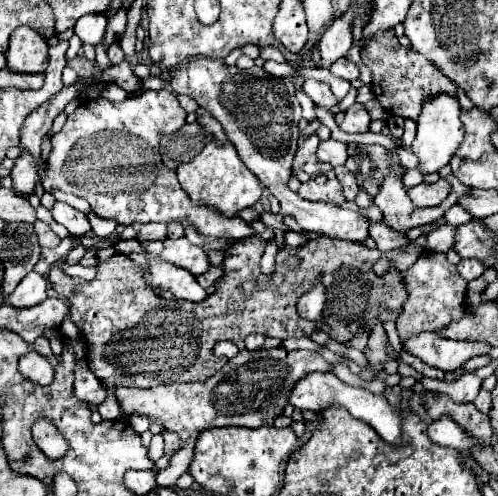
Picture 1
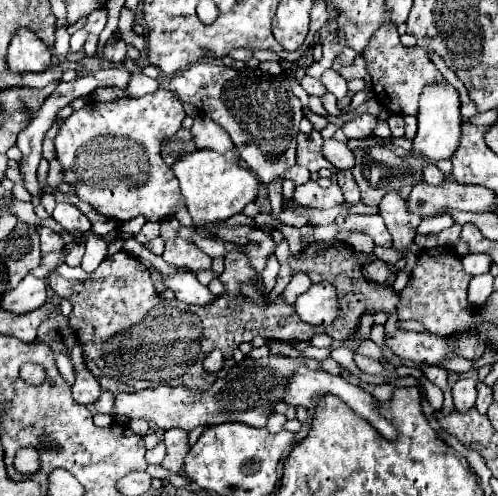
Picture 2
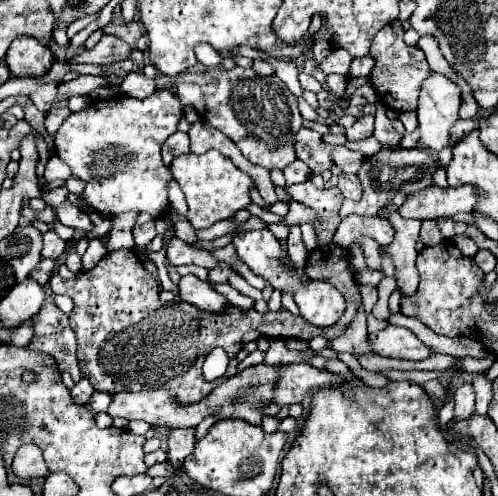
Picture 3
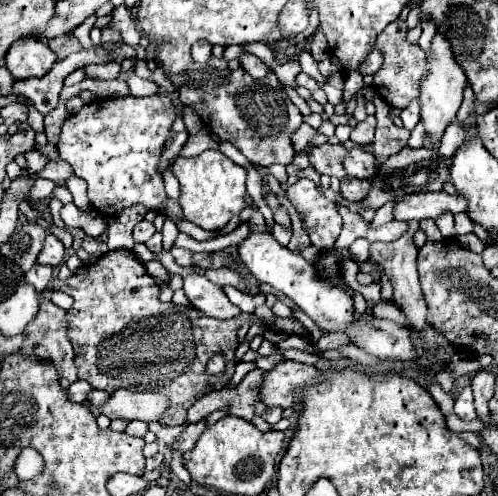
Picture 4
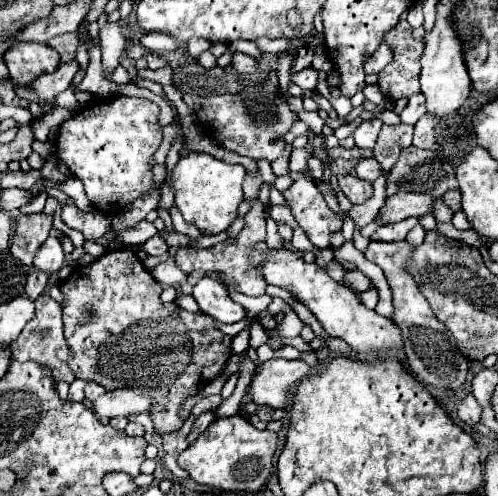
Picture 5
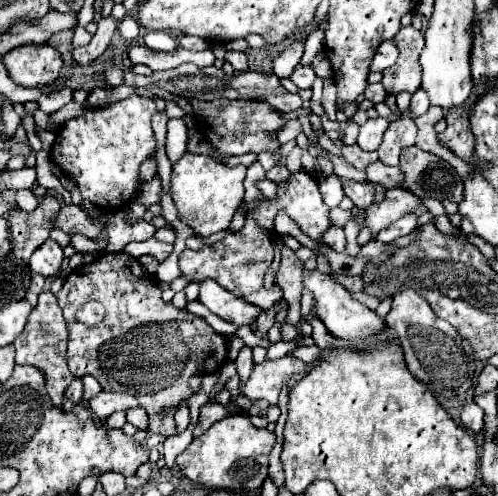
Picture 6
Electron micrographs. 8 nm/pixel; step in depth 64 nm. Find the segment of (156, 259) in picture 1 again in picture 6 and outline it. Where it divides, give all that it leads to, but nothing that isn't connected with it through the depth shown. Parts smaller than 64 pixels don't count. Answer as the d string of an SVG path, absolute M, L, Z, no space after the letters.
M202 280L200 282L200 294L198 300L216 316L222 320L236 324L236 326L248 326L256 320L260 310L242 298L236 298L232 292L224 290L214 280Z

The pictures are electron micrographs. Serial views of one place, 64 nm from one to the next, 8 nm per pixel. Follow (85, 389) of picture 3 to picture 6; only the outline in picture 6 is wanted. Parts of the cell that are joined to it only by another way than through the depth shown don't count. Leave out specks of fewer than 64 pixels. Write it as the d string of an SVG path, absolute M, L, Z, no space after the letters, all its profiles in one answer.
M74 378L74 382L66 388L66 396L68 396L74 404L82 402L82 380L80 380L80 378Z

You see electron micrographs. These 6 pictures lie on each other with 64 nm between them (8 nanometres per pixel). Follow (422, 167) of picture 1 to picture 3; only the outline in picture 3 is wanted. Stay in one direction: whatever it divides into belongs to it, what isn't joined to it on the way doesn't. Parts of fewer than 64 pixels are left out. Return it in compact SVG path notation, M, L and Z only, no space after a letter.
M432 74L424 80L422 90L420 90L420 100L418 100L418 130L420 130L420 148L438 154L446 146L450 146L450 128L458 120L458 110L460 110L460 88L450 82L442 74Z

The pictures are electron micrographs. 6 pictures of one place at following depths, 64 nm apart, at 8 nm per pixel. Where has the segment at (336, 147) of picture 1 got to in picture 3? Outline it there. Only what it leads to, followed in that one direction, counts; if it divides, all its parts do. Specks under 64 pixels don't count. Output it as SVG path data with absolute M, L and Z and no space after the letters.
M336 146L336 148L332 150L332 160L334 160L334 164L336 164L342 172L348 172L348 174L356 174L356 172L358 172L362 158L364 158L364 154L352 152L352 150L348 150L346 146Z

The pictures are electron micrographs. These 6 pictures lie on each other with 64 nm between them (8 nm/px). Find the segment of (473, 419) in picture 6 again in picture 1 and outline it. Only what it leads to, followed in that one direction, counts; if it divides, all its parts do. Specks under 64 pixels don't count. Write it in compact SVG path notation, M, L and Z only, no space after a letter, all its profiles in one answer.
M466 372L462 374L458 380L454 382L444 382L444 380L432 380L432 378L426 378L422 376L418 380L426 390L432 390L432 392L442 392L442 394L448 394L454 402L474 402L480 386L482 386L482 380L474 374L474 372Z

